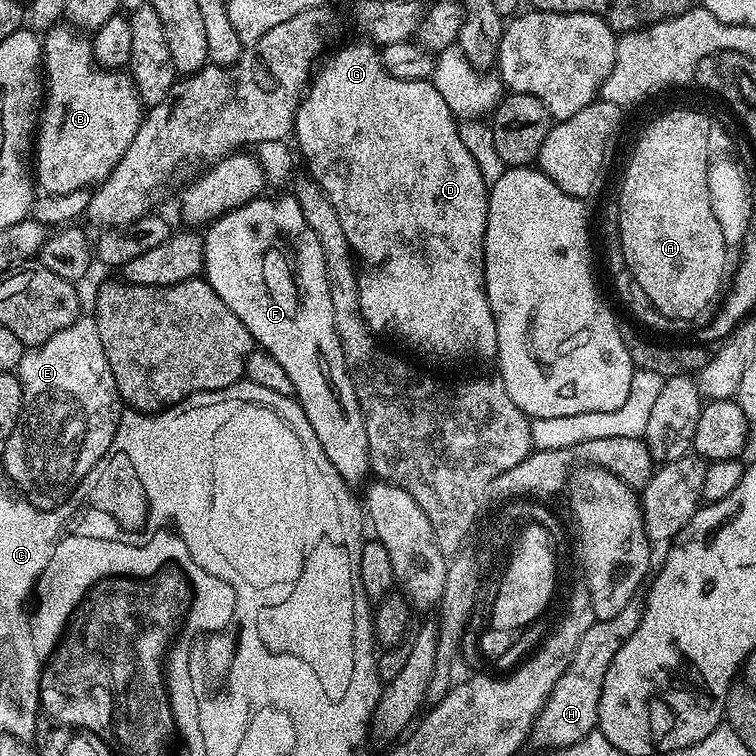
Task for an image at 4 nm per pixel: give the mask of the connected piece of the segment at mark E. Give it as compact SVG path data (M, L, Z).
M88 314L81 315L79 320L66 326L66 330L58 330L58 334L44 344L29 347L20 363L18 375L24 405L20 407L20 420L2 453L2 469L11 487L21 497L34 505L44 506L71 493L77 484L88 477L106 450L110 450L116 427L120 425L122 401L102 346L102 334L98 332L95 319Z

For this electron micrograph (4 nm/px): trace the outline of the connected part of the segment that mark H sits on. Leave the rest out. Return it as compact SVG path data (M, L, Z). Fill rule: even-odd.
M633 598L626 602L622 614L614 618L597 620L582 634L582 642L578 642L578 650L574 650L574 658L570 666L566 666L566 674L558 678L550 698L532 724L531 743L540 748L569 748L586 738L598 728L598 706L602 698L602 682L606 678L606 670L610 670L610 662L614 662L614 654L634 634L638 622L644 613L644 600Z

